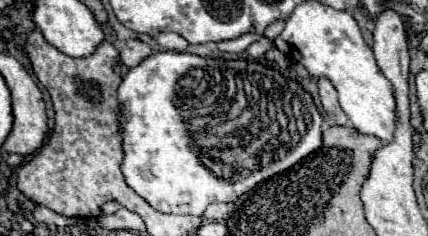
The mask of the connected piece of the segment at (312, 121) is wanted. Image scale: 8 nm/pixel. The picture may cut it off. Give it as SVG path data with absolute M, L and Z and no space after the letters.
M156 52L124 76L124 80L118 88L118 102L122 108L122 122L120 122L122 148L124 148L122 172L124 172L126 184L138 196L142 196L152 208L156 208L158 212L164 212L164 214L202 216L206 206L212 202L236 202L244 192L248 192L262 180L292 168L296 162L300 162L310 152L314 152L322 146L322 130L320 130L322 114L316 108L310 92L306 92L296 80L286 78L276 68L272 68L268 64L260 64L258 60L236 58L236 60L228 60L228 68L226 68L226 60L222 60L222 58L196 56L196 54L188 54L188 52Z

